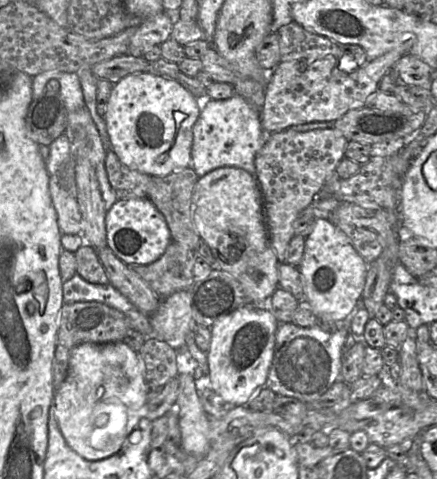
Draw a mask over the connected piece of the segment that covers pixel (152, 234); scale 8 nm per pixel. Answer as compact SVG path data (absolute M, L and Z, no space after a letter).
M149 198L118 199L106 212L105 222L107 247L128 266L156 261L172 242L164 216Z

